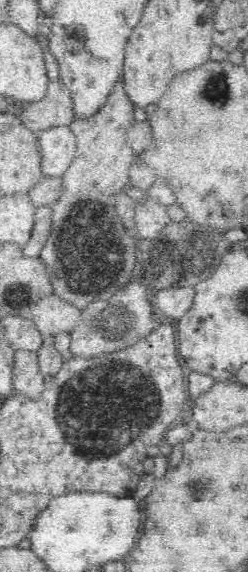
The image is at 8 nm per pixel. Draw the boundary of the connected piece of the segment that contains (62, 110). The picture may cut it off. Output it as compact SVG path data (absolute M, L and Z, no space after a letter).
M48 62L50 96L46 100L38 100L30 112L26 112L26 126L30 128L50 128L50 124L66 124L70 120L70 112L75 111L75 104L70 104L70 91L59 76L59 62Z

